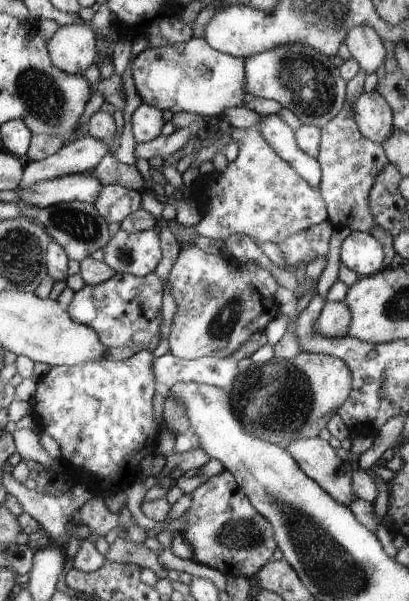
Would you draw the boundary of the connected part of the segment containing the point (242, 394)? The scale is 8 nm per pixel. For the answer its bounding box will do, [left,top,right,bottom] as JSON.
[222,352,352,447]

